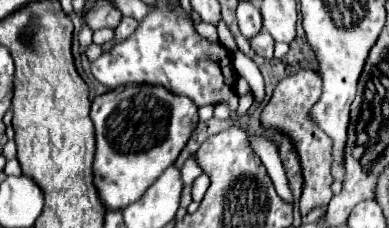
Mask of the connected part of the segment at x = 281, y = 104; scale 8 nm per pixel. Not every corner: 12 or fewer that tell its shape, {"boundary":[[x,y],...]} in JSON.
{"boundary":[[320,74],[284,78],[262,124],[292,136],[304,174],[300,212],[332,198],[332,140],[308,120]]}

